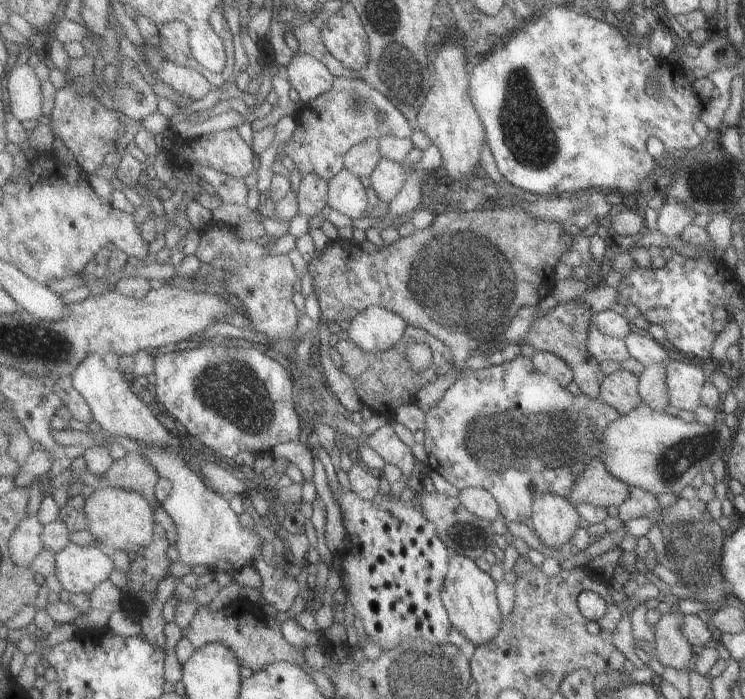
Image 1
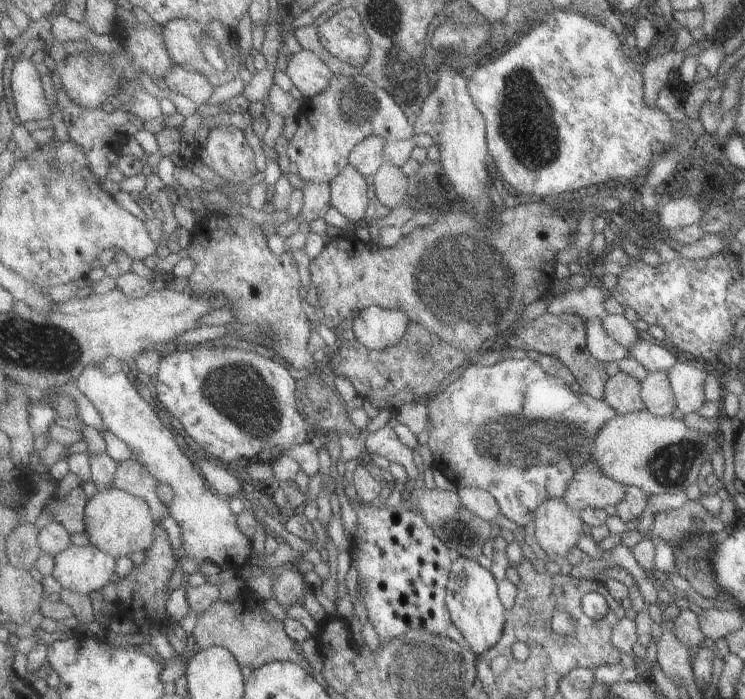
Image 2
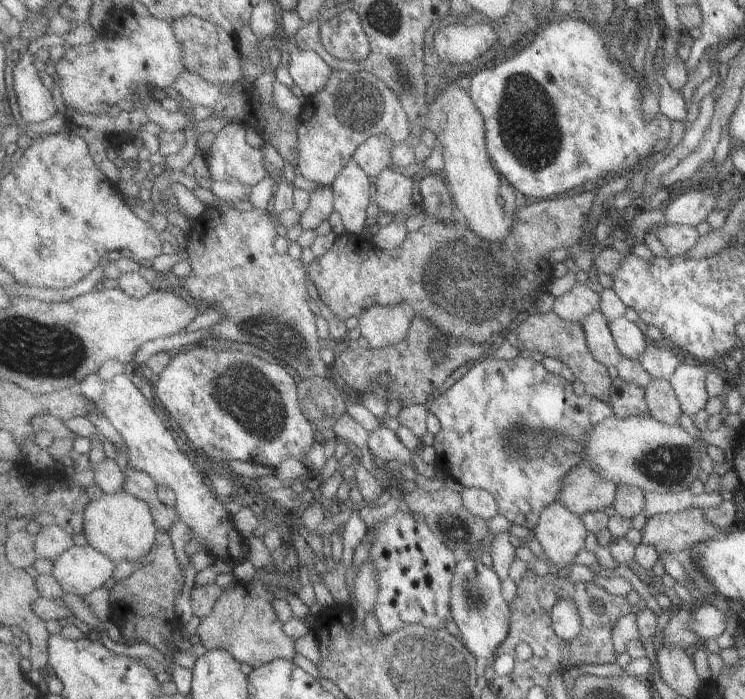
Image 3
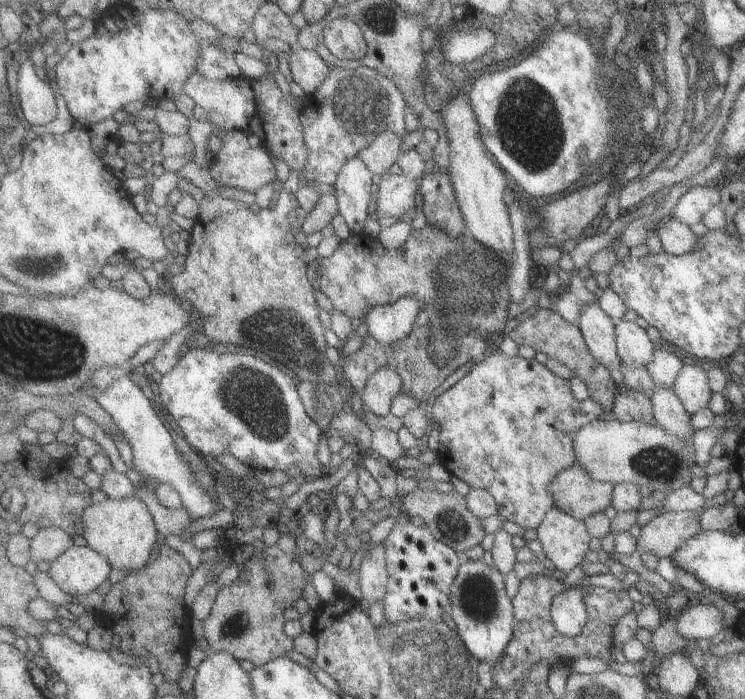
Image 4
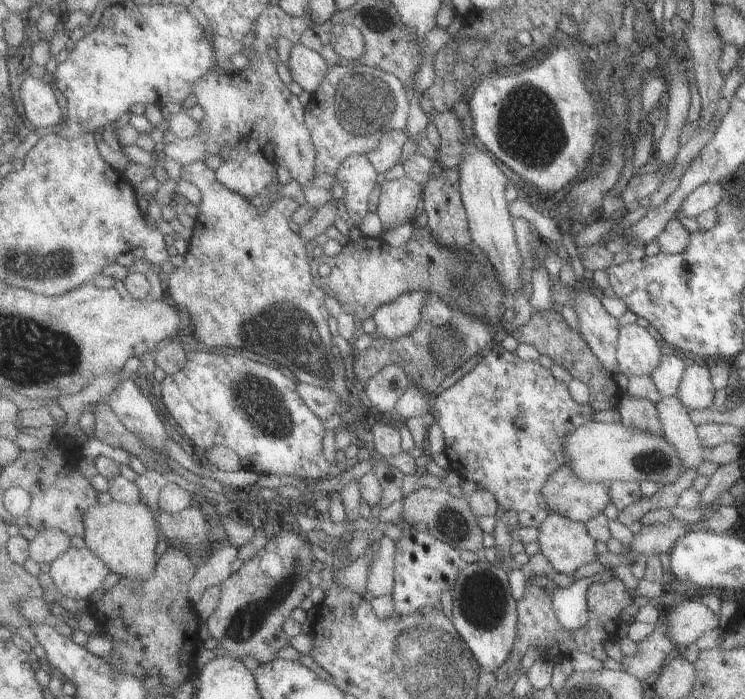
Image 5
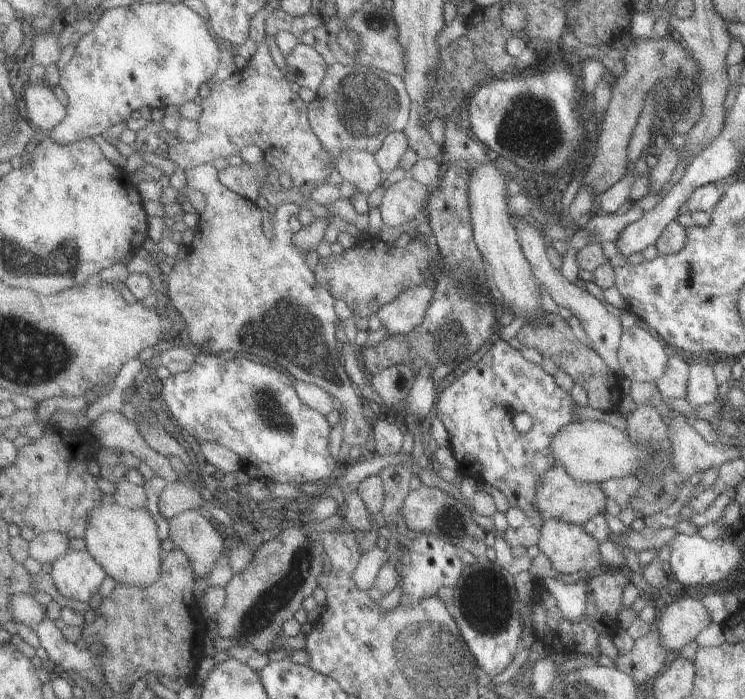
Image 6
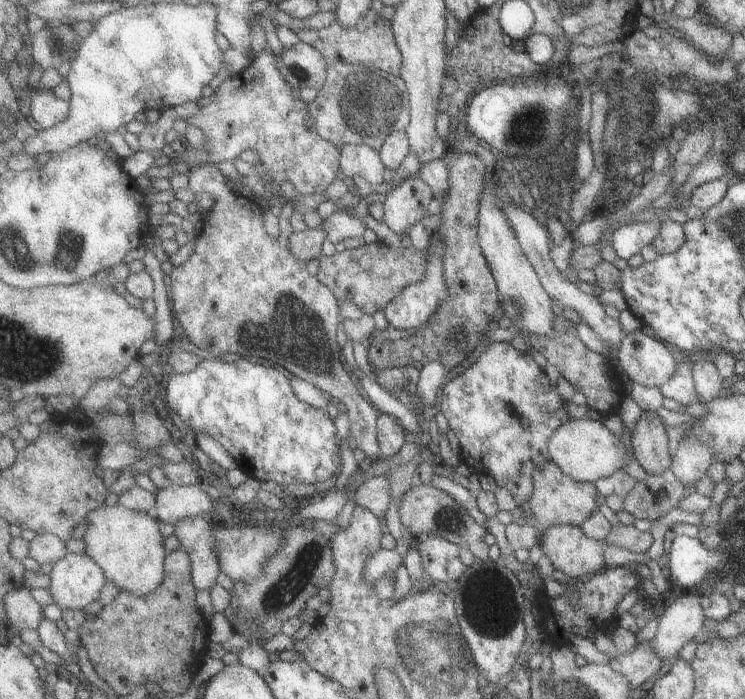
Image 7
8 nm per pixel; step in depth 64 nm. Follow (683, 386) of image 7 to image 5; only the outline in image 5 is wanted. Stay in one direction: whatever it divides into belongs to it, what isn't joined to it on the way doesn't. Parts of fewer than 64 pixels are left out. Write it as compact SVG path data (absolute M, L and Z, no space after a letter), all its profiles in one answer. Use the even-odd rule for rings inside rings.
M663 354L661 364L651 374L661 396L679 396L679 388L681 388L685 370L687 370L687 364L679 356Z

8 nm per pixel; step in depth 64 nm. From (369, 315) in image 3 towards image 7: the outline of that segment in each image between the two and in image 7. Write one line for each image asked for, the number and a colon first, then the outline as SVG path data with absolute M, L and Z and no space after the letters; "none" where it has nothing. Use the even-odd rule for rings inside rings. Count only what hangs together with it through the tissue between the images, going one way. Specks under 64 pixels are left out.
4: M401 298L391 306L375 306L363 322L371 338L383 346L391 346L411 336L421 312L423 302L419 298Z
5: M409 292L403 294L399 300L381 306L373 312L375 334L387 340L399 340L411 336L415 328L423 322L423 308L429 304L427 292Z
6: M429 280L419 288L409 288L391 304L385 304L377 312L381 328L385 328L385 332L391 336L407 336L417 330L433 304L433 292L435 282Z
7: M433 246L429 250L429 268L427 268L427 276L419 282L413 284L411 288L405 288L405 292L401 292L401 296L397 296L393 302L387 304L387 308L383 310L383 316L387 318L389 326L395 330L411 330L417 332L419 328L427 326L429 320L437 314L437 310L441 308L441 304L449 298L447 290L445 290L445 278L443 278L443 270L445 270L445 256L439 256L441 252L437 252Z

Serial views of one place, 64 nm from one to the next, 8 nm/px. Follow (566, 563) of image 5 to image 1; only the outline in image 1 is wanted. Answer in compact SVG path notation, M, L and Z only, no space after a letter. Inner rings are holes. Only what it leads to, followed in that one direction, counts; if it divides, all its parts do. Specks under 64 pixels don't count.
M535 492L531 520L543 544L559 548L569 542L579 528L579 516L577 506L569 498L553 492Z

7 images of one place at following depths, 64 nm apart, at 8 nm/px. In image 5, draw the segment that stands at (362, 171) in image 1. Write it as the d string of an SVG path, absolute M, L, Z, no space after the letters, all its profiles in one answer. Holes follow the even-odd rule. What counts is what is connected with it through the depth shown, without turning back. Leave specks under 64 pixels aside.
M389 132L377 150L369 152L367 158L373 162L373 166L379 170L379 172L387 172L391 170L393 166L397 166L399 162L403 162L403 148L407 144L411 136L407 136L407 132Z

